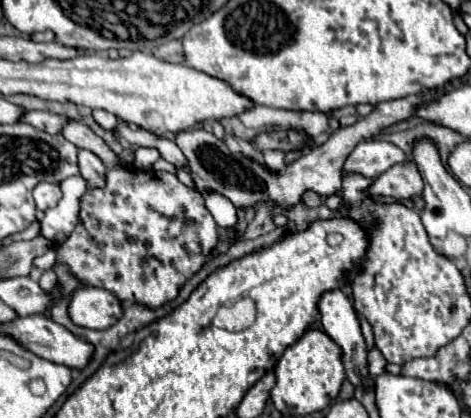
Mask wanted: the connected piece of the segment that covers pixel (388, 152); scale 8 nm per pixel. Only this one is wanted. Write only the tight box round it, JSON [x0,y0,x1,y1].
[343,141,407,177]

